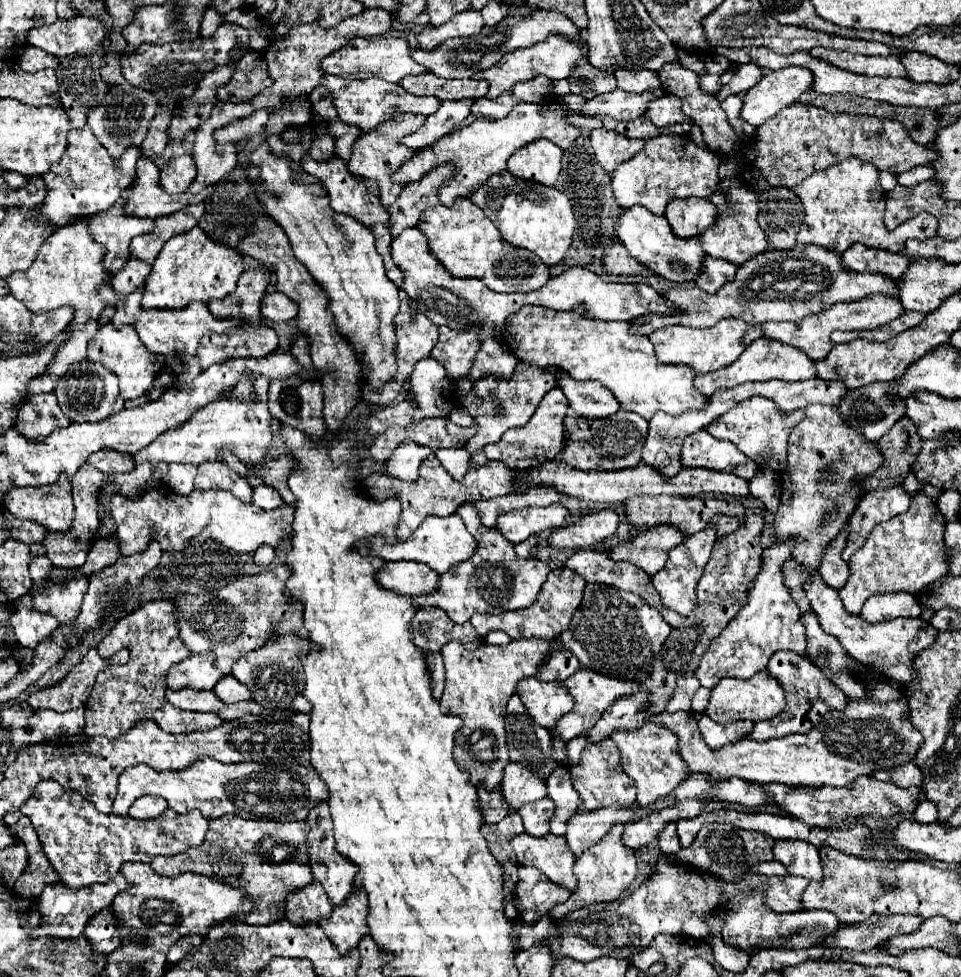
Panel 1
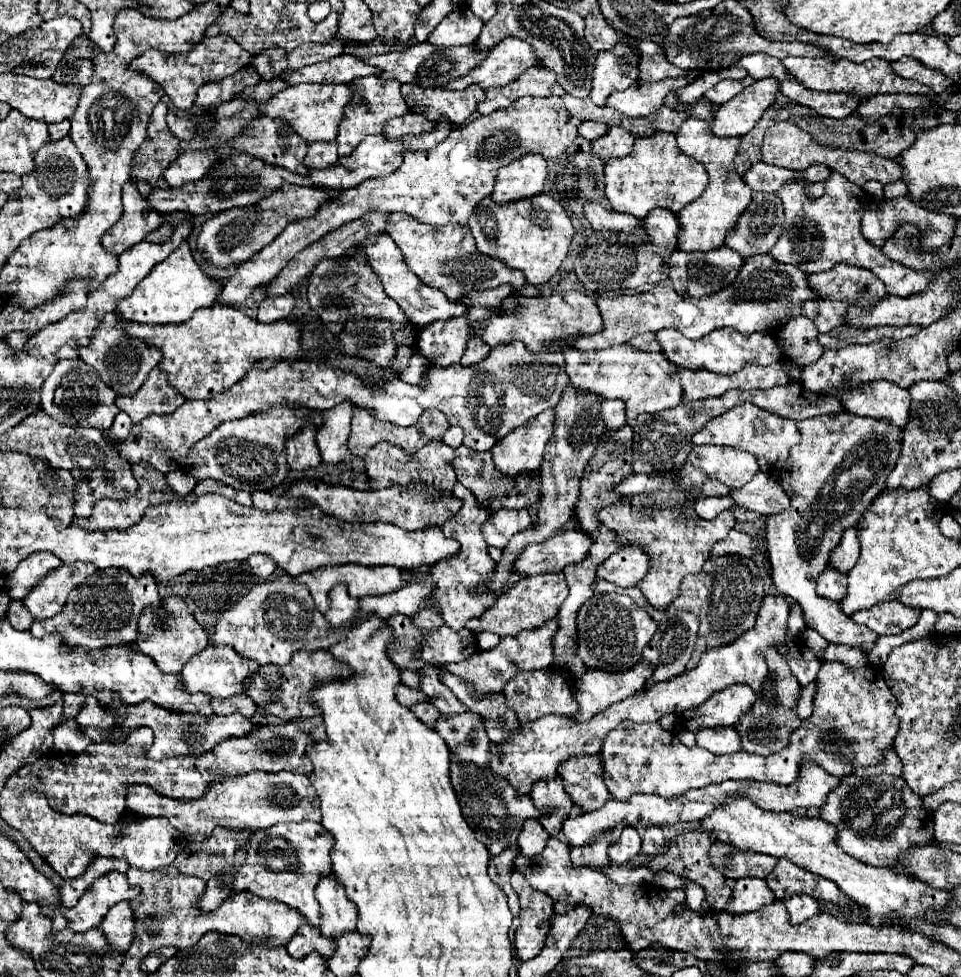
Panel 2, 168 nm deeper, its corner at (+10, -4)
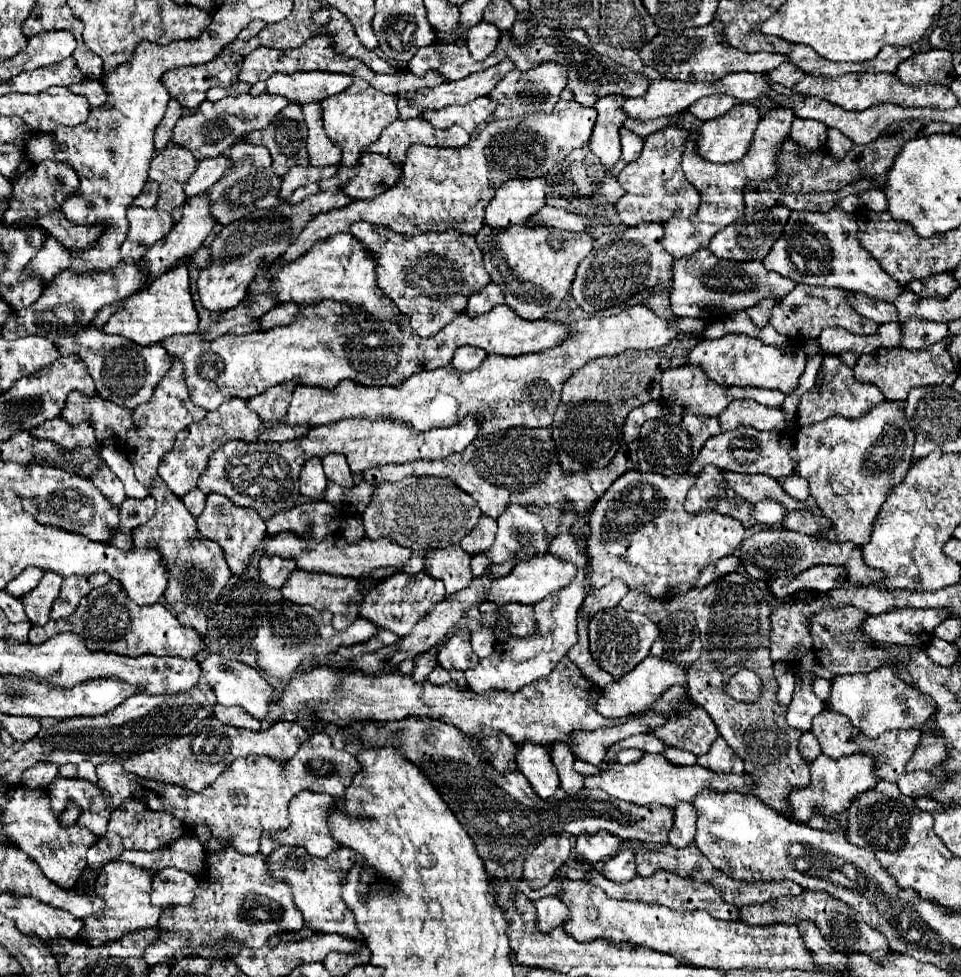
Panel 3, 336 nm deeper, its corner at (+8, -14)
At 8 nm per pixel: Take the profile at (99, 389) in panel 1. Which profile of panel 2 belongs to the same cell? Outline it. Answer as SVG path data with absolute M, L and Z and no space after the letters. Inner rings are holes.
M61 360L41 388L41 408L45 414L67 426L91 426L107 430L113 424L119 408L115 406L117 394L99 378L97 370L83 360Z

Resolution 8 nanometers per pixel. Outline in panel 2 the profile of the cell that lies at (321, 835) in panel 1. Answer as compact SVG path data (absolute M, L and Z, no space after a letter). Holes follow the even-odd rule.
M327 874L319 880L315 898L321 906L321 934L337 938L337 934L357 930L357 906L347 898L345 886L335 874Z

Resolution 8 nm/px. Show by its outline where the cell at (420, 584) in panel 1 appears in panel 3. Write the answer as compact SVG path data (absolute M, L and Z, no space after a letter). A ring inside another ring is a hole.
M295 568L287 576L285 584L281 586L283 598L293 602L293 604L309 604L309 606L313 606L317 610L331 610L335 630L345 630L357 618L359 604L361 604L361 600L365 598L367 592L369 592L369 588L365 592L359 592L359 584L357 584L355 578L315 574L315 572L305 572L305 570L299 570L299 568Z

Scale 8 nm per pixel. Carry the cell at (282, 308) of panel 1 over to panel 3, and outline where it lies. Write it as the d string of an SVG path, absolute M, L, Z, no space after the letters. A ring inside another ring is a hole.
M283 304L283 306L277 306L275 310L269 310L269 312L261 318L263 330L291 324L291 322L295 320L297 312L299 312L299 306L297 306L297 304Z

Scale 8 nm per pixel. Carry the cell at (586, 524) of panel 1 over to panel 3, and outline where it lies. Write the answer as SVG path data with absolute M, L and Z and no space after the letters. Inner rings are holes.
M547 554L547 556L543 556L543 558L537 556L537 558L531 558L531 560L521 560L521 562L517 562L515 568L513 568L507 576L503 576L503 578L499 578L499 580L493 580L485 600L493 602L493 604L497 604L497 606L505 606L505 604L509 604L509 602L537 604L537 602L541 602L547 594L565 588L567 582L573 580L573 578L575 578L575 566L573 566L573 564L567 564L567 562L563 562L563 560L559 560L559 558L551 556L551 554Z

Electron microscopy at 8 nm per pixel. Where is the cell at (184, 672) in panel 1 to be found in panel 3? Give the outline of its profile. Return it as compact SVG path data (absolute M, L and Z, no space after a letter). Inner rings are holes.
M211 654L201 662L201 678L213 688L219 704L223 706L241 706L245 708L253 718L265 720L271 710L271 698L273 698L273 686L251 666L227 660L219 654Z

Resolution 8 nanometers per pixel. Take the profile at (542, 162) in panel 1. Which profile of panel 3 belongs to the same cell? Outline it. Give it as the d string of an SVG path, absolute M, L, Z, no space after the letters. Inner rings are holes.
M545 178L503 182L485 208L485 224L491 228L523 224L531 212L545 206L545 186Z

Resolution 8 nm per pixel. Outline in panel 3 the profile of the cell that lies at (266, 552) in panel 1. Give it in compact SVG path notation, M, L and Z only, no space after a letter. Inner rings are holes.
M265 554L259 560L259 578L269 588L281 588L283 580L287 580L291 570L295 570L293 558L281 558L281 556Z

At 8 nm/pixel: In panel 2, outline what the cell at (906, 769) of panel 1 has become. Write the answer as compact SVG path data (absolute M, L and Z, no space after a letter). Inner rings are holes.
M889 750L889 754L885 754L885 762L881 762L881 766L873 766L869 768L871 774L891 774L891 776L901 776L903 770L903 762L897 758L895 750Z

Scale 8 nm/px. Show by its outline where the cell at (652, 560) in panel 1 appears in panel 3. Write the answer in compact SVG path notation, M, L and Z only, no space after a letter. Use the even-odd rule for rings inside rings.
M613 580L611 584L603 586L601 590L597 592L589 592L587 594L587 600L581 604L579 612L587 618L591 618L593 614L601 612L601 610L607 610L607 608L613 608L619 604L619 600L627 594L629 590L625 588L625 584L621 580Z

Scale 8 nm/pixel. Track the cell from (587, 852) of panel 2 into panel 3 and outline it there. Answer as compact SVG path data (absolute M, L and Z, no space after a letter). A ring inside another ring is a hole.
M609 832L579 834L575 844L575 854L581 864L595 864L611 858L621 848L621 840Z

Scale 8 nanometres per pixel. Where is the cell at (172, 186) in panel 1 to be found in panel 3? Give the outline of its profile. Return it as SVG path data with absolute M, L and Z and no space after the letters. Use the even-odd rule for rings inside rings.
M217 156L217 158L209 158L209 160L201 160L195 174L191 176L191 180L187 180L187 184L183 186L187 196L197 196L201 192L207 192L221 176L225 170L229 170L235 162L229 156Z

